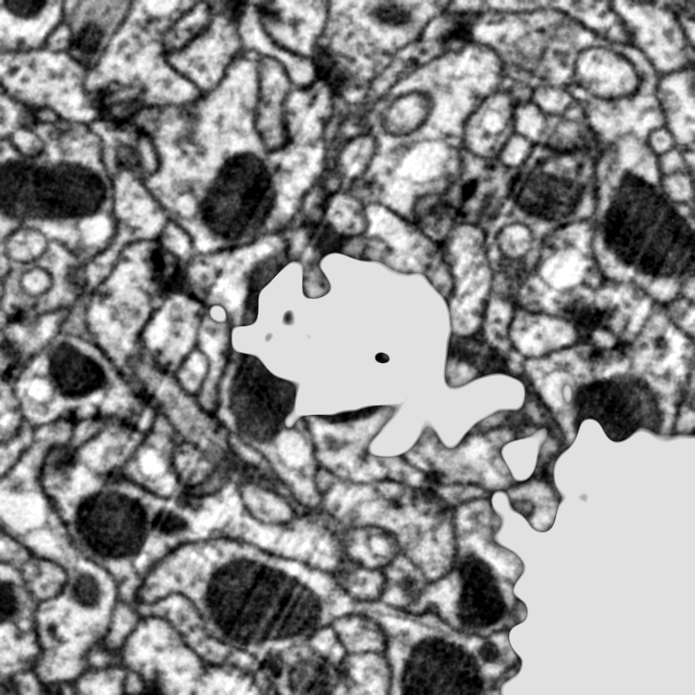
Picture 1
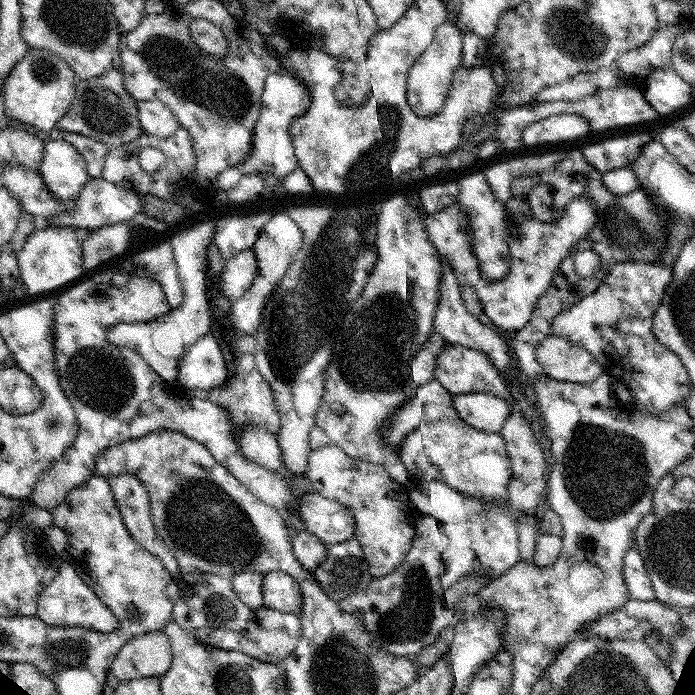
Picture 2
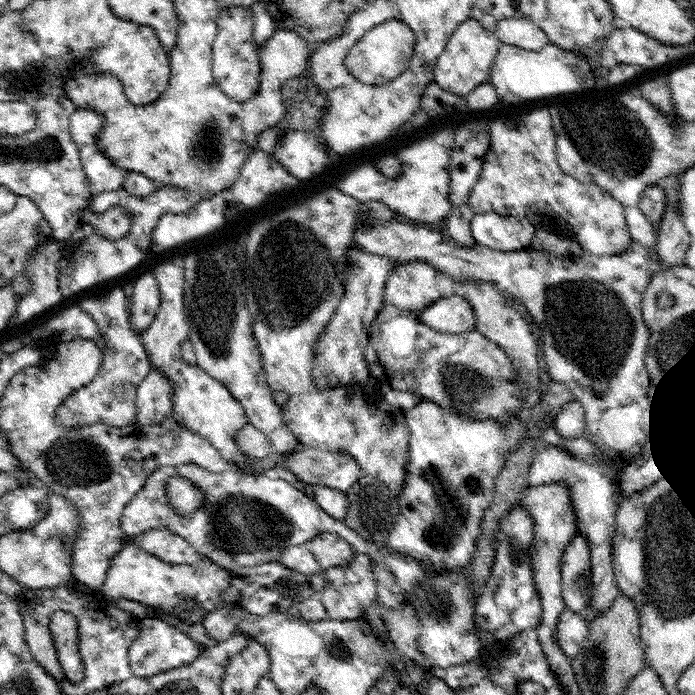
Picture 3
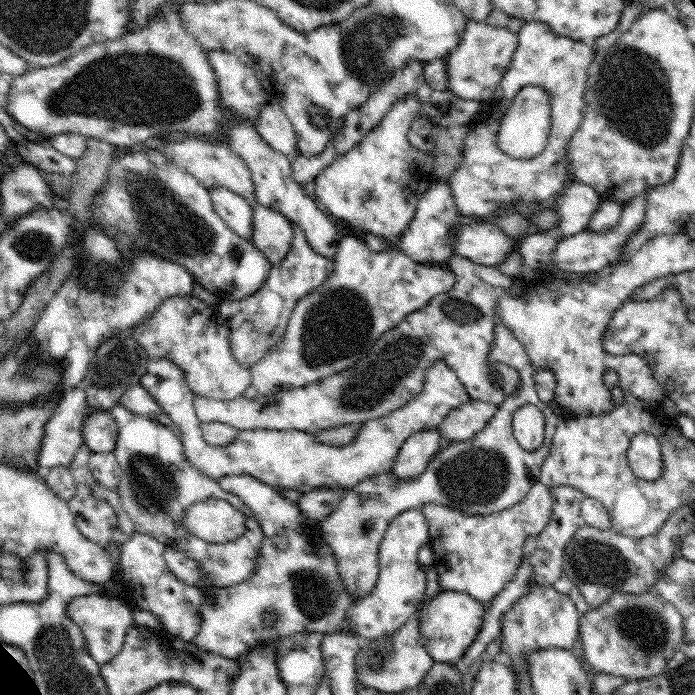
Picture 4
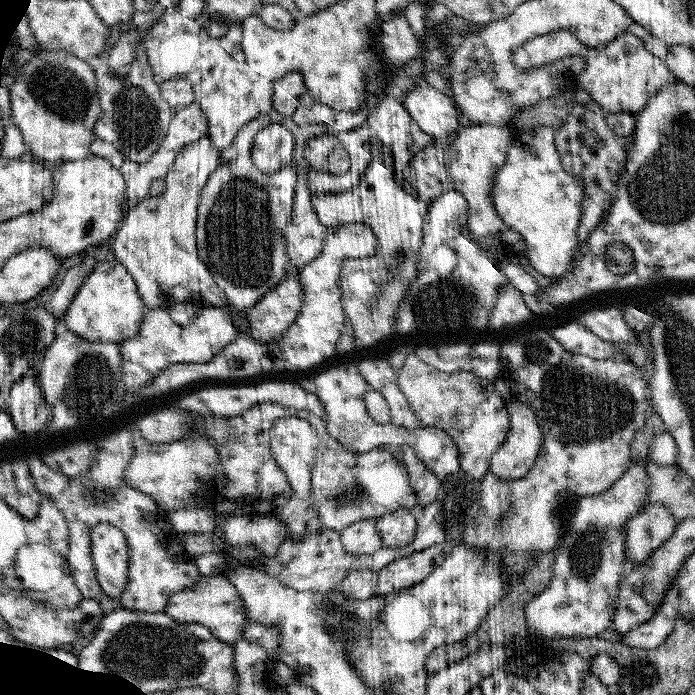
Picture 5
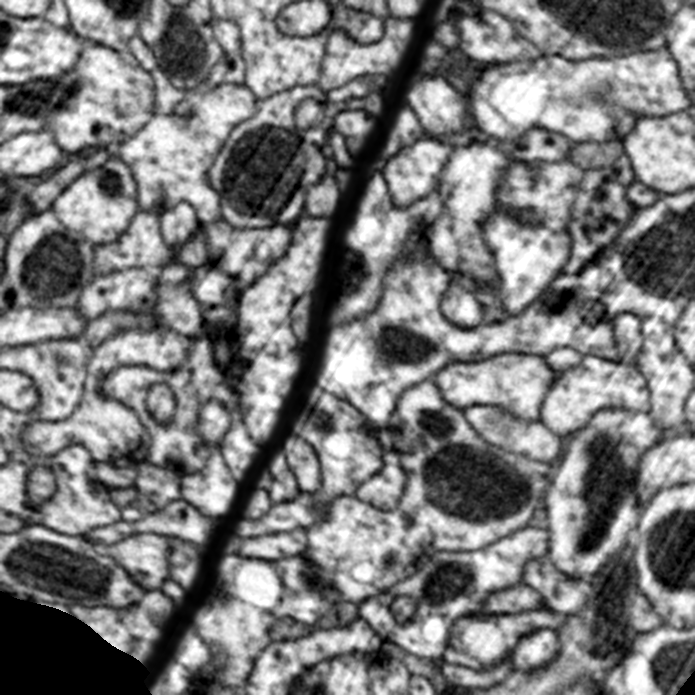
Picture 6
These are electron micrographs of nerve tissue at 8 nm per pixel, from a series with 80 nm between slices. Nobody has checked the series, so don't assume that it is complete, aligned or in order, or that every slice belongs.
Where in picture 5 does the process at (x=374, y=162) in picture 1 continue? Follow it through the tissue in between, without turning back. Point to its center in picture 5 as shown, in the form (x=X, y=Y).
(x=488, y=90)

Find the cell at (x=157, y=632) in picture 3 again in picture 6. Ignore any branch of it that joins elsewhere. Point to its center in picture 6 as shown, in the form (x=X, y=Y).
(x=145, y=557)

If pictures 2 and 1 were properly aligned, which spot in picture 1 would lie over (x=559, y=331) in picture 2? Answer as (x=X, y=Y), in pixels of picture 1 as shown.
(x=517, y=313)

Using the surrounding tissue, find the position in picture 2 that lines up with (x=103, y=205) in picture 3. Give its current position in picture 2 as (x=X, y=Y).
(x=255, y=184)

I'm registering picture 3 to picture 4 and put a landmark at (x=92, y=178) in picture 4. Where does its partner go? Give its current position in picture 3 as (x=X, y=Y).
(x=535, y=430)

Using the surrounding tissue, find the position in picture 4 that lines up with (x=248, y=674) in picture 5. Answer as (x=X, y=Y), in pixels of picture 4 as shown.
(x=19, y=597)

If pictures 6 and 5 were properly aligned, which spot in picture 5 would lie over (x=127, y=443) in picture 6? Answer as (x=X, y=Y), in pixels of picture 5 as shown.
(x=198, y=486)

